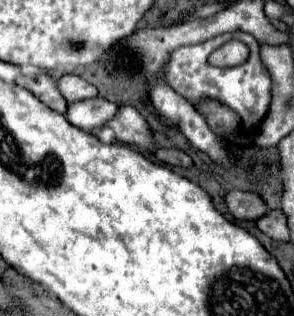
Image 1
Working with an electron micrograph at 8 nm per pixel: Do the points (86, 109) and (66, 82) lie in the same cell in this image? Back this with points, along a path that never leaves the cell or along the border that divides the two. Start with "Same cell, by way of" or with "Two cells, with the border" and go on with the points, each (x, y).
Two cells, with the border (68, 103), (76, 103), (76, 101), (94, 99), (94, 97), (97, 97), (98, 95)

